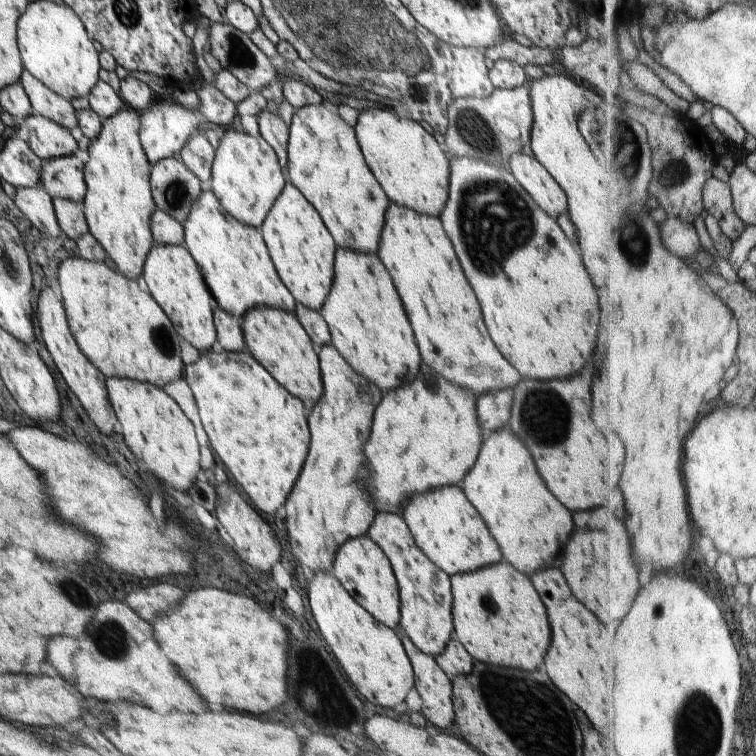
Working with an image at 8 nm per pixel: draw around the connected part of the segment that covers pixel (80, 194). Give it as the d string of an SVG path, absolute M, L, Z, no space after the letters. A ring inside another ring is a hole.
M77 156L53 158L43 162L40 182L53 198L80 202L85 197L84 162Z

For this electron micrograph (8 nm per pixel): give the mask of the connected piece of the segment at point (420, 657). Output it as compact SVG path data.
M400 626L396 632L412 664L415 687L423 702L421 712L424 719L438 726L439 730L452 730L455 712L451 679L438 666L435 657L424 654L412 644Z

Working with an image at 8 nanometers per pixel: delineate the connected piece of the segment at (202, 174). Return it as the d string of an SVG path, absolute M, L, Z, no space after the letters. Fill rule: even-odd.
M194 132L179 155L184 166L194 173L203 188L209 189L212 182L211 167L213 166L215 151L208 139L200 136L198 132Z

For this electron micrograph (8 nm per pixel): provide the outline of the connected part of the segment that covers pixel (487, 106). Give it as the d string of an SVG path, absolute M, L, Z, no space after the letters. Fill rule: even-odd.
M518 86L506 90L495 88L488 98L457 98L448 106L447 129L444 132L445 153L449 159L456 157L482 158L491 164L508 162L513 154L522 151L522 146L530 138L531 128L534 122L532 112L532 100L530 100L530 86Z

